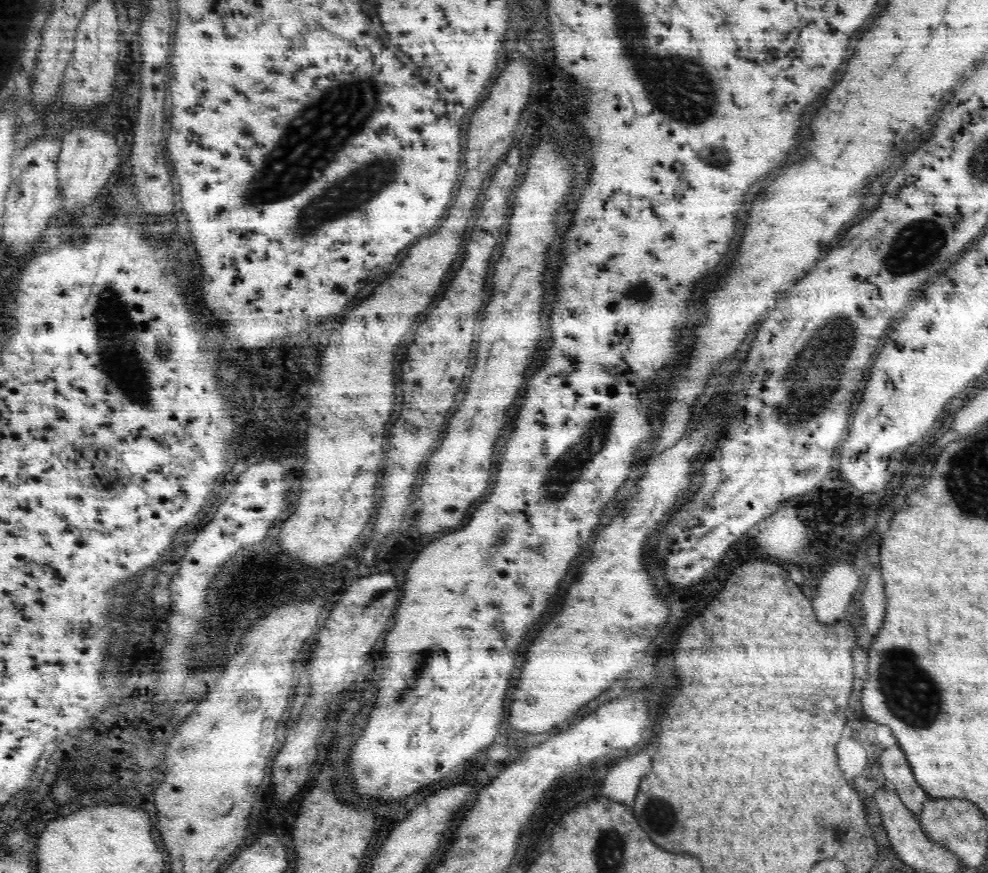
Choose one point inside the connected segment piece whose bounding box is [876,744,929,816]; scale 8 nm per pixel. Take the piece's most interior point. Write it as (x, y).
(894, 768)

